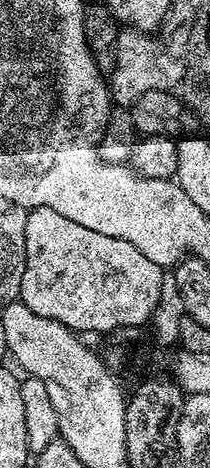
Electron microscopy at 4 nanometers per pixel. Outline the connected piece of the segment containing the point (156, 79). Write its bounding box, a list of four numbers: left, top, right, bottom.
[108,21,189,107]

